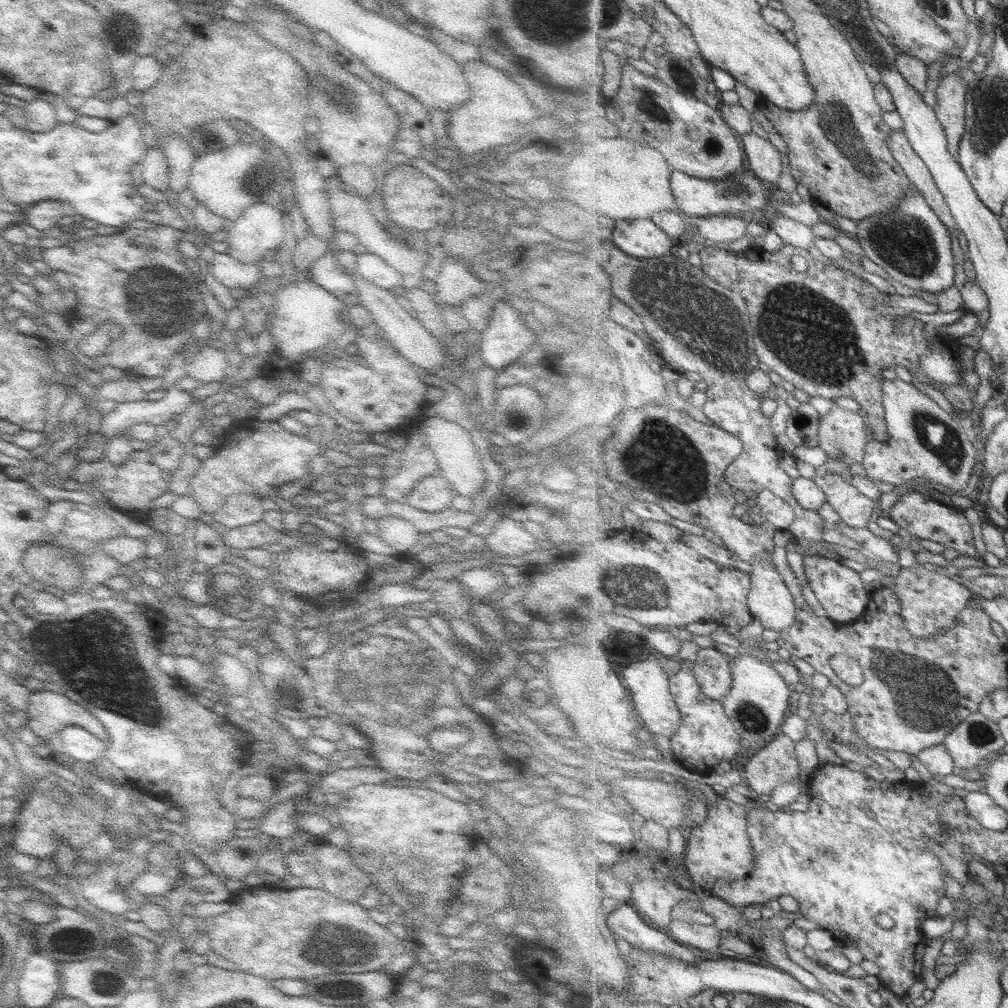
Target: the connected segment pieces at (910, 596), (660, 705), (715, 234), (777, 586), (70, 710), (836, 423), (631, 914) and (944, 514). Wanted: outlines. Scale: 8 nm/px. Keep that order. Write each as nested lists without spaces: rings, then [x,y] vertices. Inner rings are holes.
[[[928,566],[904,567],[890,585],[898,591],[908,629],[917,638],[935,638],[944,633],[946,628],[956,627],[958,617],[968,609],[974,596],[972,590],[956,575],[944,575]]]
[[[650,656],[648,660],[636,662],[623,672],[625,686],[632,695],[636,712],[642,718],[643,727],[651,736],[662,735],[672,738],[682,726],[682,712],[671,692],[671,673],[666,672],[658,660],[658,656]]]
[[[704,217],[695,218],[699,236],[708,238],[713,243],[730,243],[746,236],[750,218],[744,217]]]
[[[758,557],[752,566],[753,589],[749,597],[751,612],[764,629],[773,629],[781,634],[798,620],[794,596],[774,561]]]
[[[50,685],[39,692],[33,692],[26,712],[29,719],[27,725],[42,740],[50,740],[54,732],[62,732],[67,726],[78,725],[109,744],[104,723],[57,688],[50,688]]]
[[[834,404],[832,410],[822,416],[820,446],[830,458],[845,462],[848,468],[856,462],[864,465],[871,438],[863,411],[852,412]]]
[[[623,902],[609,916],[609,926],[625,947],[638,947],[648,953],[678,957],[692,964],[700,962],[700,956],[694,950],[664,934],[659,928],[652,927],[640,911],[628,902]]]
[[[912,490],[900,497],[891,509],[890,518],[900,527],[906,528],[913,536],[939,542],[948,548],[959,551],[963,556],[983,558],[974,546],[974,530],[966,518],[966,514],[960,508],[945,505],[918,490]]]

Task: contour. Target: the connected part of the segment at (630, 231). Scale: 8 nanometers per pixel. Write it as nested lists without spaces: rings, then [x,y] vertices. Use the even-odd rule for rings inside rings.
[[[651,219],[618,220],[611,240],[626,254],[639,259],[654,259],[672,254],[680,240],[672,238]]]

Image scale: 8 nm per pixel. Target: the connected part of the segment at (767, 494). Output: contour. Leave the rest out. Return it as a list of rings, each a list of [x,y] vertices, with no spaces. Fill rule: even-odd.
[[[766,489],[758,495],[757,510],[778,529],[793,530],[796,521],[795,508],[784,498]]]

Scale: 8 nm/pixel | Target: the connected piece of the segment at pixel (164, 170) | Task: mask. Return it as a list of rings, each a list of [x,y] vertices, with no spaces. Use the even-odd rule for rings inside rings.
[[[159,145],[147,151],[144,162],[138,168],[137,177],[138,182],[147,184],[156,191],[166,193],[169,189],[169,163]]]

